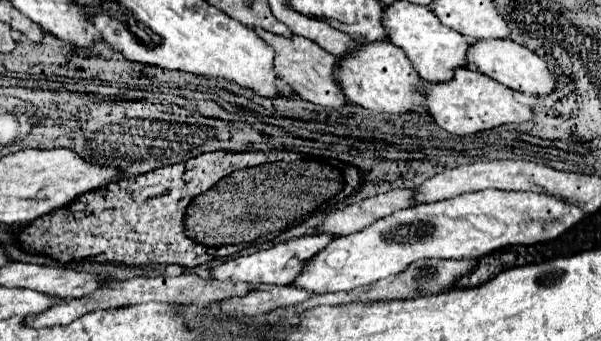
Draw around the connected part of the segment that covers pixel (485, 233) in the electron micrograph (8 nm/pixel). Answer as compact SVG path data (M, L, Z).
M500 189L464 193L454 199L422 203L396 211L358 233L336 237L324 251L320 251L320 255L308 261L308 267L298 279L294 279L292 285L316 293L350 291L396 275L418 259L480 259L508 245L552 241L566 233L582 217L584 213L576 205L540 193Z

